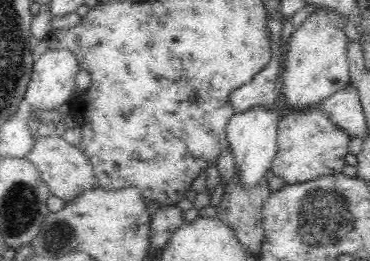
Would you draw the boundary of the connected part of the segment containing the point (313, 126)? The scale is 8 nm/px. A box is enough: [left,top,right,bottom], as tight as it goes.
[270,110,350,185]

